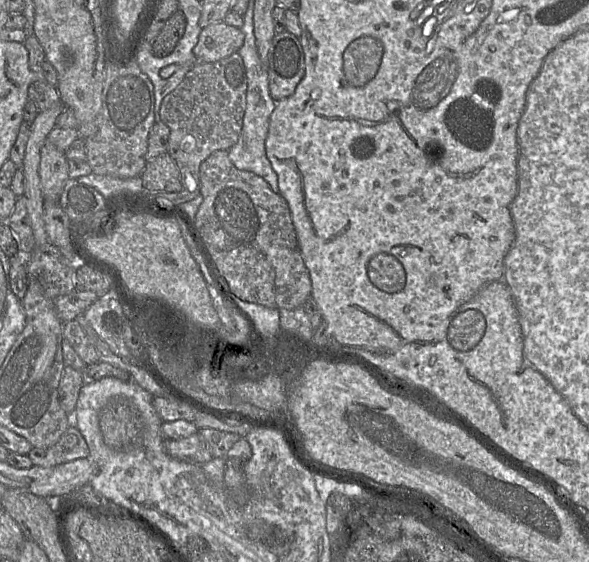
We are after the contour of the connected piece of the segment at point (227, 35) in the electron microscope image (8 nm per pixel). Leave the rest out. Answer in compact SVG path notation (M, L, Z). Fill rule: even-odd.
M221 21L202 28L193 54L197 63L213 63L238 52L243 43L242 30Z

